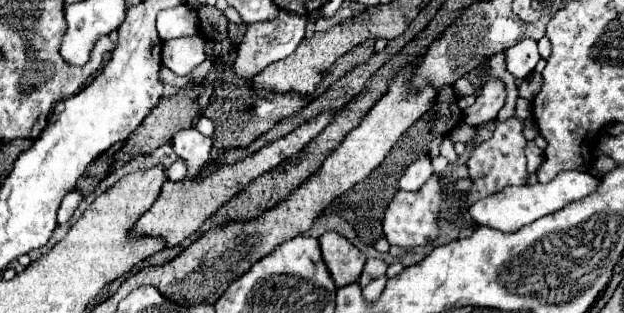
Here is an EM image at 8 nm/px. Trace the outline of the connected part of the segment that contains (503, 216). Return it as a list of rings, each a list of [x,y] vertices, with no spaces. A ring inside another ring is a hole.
[[[562,172],[548,184],[538,182],[534,186],[526,186],[526,184],[524,186],[508,186],[508,190],[502,190],[498,194],[482,198],[470,208],[470,216],[480,226],[490,226],[500,232],[516,232],[522,226],[526,226],[546,214],[562,210],[566,204],[570,204],[574,200],[594,194],[598,190],[598,184],[600,184],[600,178],[590,172]]]

